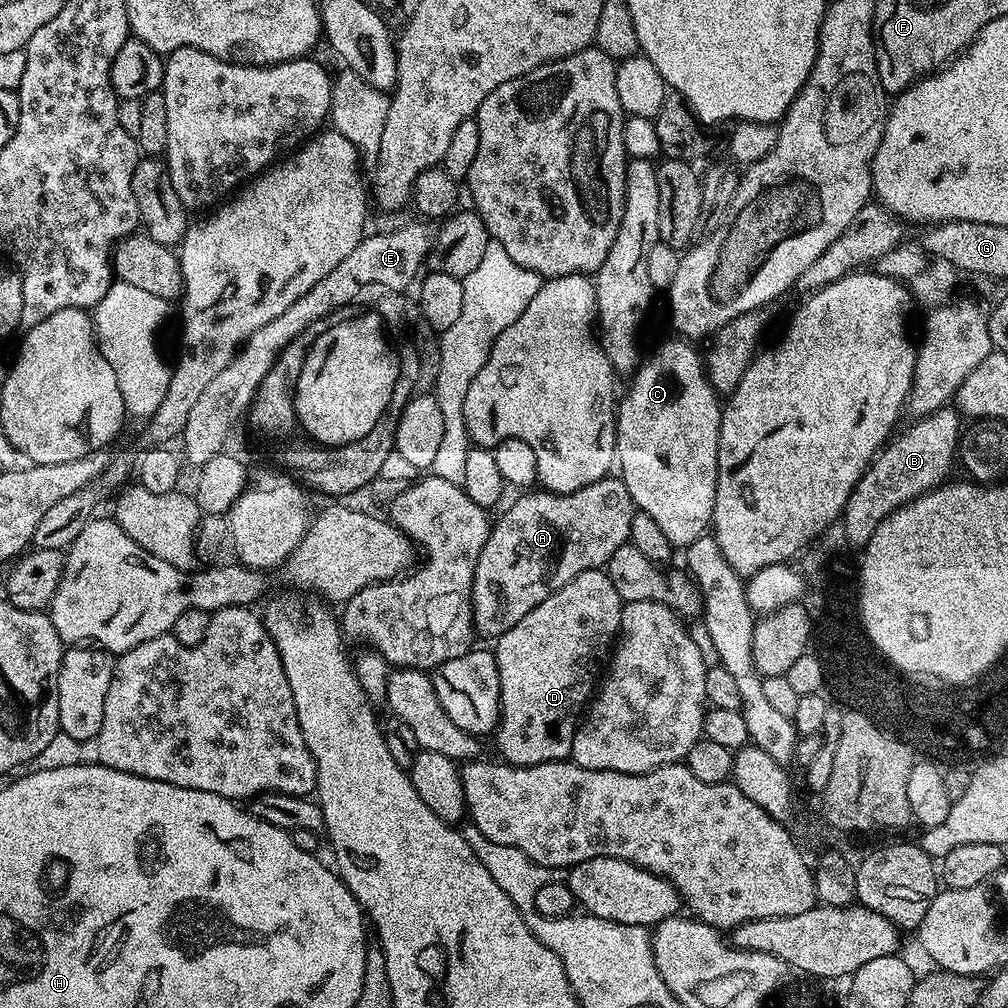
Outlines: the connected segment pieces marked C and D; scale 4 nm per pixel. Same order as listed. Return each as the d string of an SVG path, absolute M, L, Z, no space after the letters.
M675 338L660 344L652 353L643 357L642 363L636 371L631 373L628 384L628 393L621 395L616 409L616 458L618 476L624 480L627 490L633 498L635 507L641 512L650 514L654 523L660 527L670 538L670 542L677 549L687 549L698 538L702 538L709 531L712 515L714 514L714 502L716 501L716 483L718 482L718 438L720 437L720 417L722 415L722 400L712 383L708 381L708 369L705 361L695 352L693 345L687 339Z
M588 569L552 592L517 625L495 637L494 655L500 678L500 723L494 739L504 755L501 756L503 763L514 764L517 768L529 768L535 764L549 764L571 757L574 734L582 713L593 699L602 665L609 659L610 649L620 631L621 607L622 601L618 591L614 590L607 571Z

